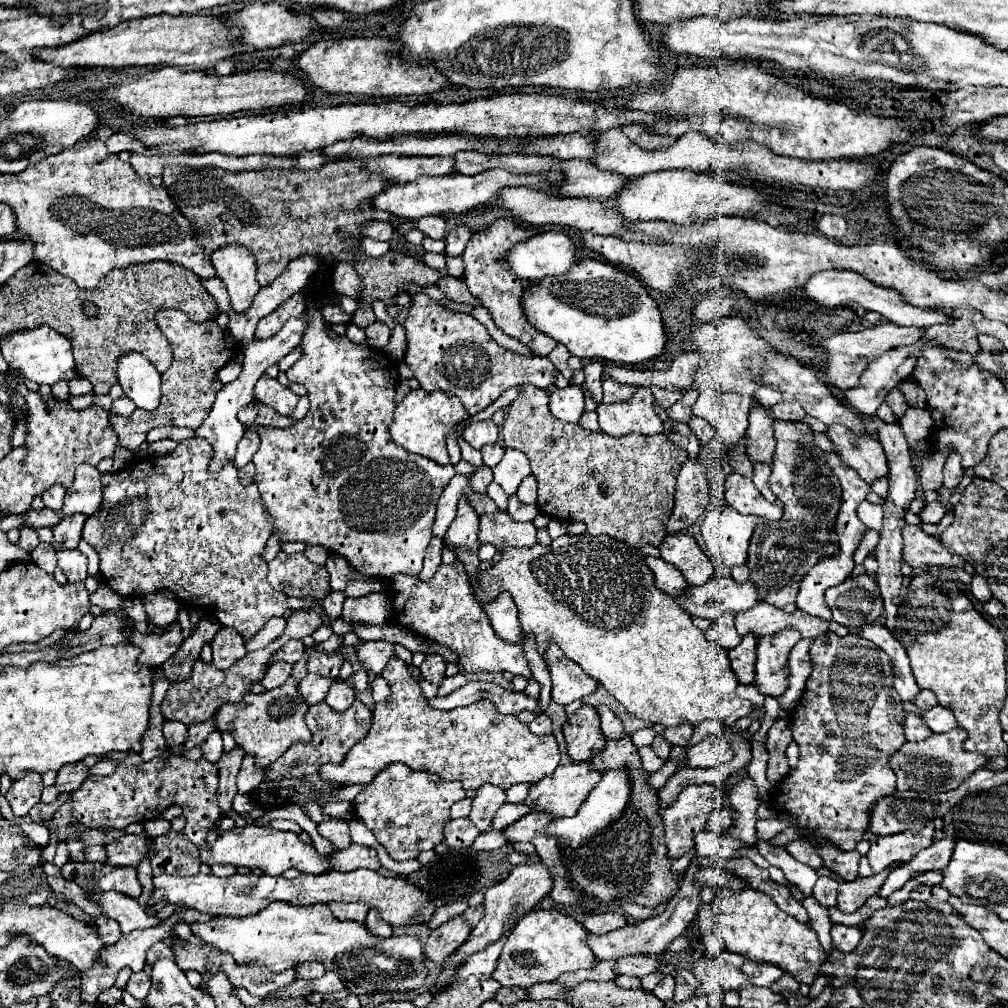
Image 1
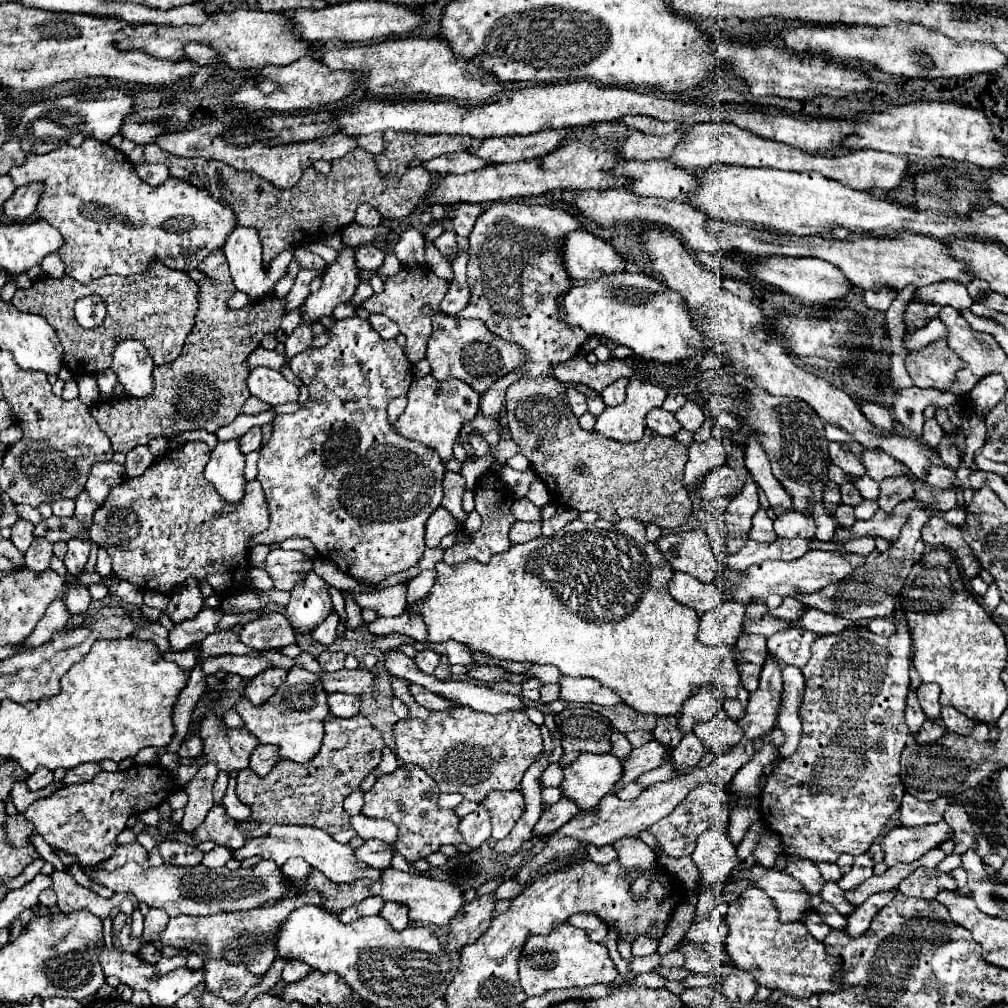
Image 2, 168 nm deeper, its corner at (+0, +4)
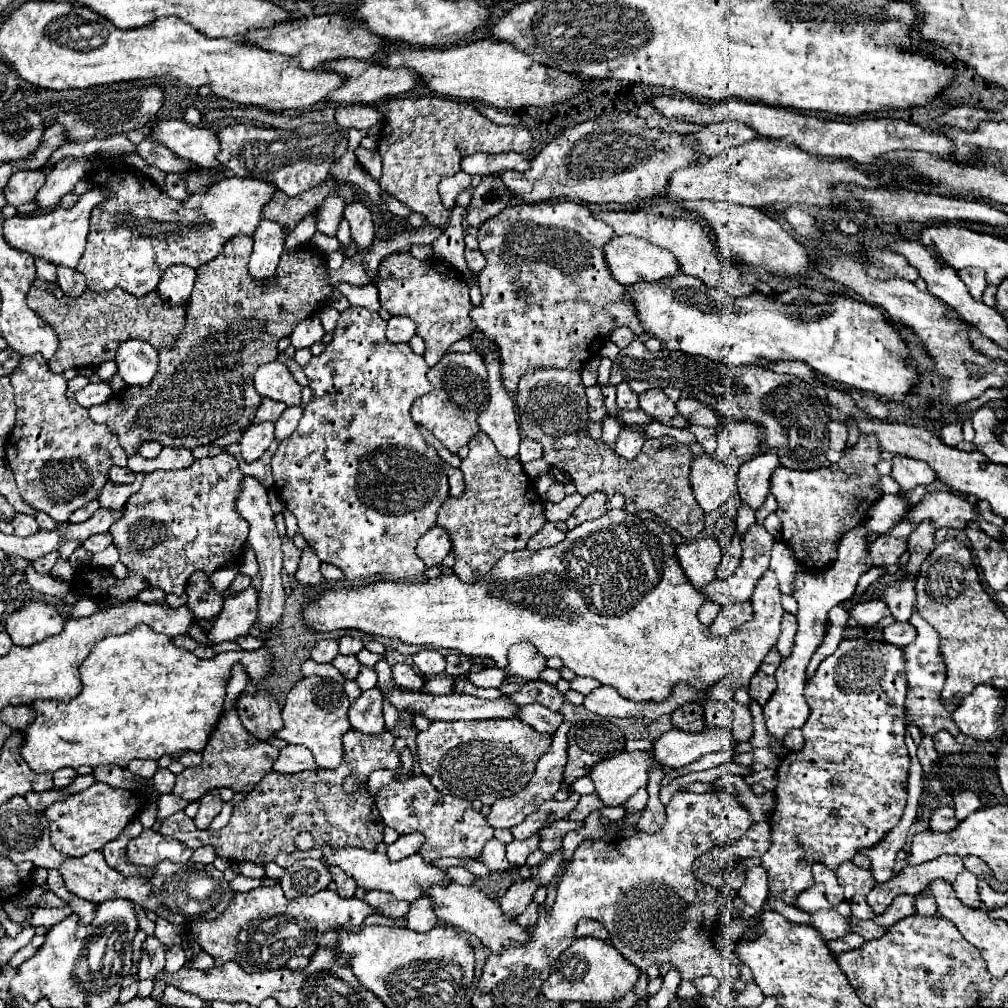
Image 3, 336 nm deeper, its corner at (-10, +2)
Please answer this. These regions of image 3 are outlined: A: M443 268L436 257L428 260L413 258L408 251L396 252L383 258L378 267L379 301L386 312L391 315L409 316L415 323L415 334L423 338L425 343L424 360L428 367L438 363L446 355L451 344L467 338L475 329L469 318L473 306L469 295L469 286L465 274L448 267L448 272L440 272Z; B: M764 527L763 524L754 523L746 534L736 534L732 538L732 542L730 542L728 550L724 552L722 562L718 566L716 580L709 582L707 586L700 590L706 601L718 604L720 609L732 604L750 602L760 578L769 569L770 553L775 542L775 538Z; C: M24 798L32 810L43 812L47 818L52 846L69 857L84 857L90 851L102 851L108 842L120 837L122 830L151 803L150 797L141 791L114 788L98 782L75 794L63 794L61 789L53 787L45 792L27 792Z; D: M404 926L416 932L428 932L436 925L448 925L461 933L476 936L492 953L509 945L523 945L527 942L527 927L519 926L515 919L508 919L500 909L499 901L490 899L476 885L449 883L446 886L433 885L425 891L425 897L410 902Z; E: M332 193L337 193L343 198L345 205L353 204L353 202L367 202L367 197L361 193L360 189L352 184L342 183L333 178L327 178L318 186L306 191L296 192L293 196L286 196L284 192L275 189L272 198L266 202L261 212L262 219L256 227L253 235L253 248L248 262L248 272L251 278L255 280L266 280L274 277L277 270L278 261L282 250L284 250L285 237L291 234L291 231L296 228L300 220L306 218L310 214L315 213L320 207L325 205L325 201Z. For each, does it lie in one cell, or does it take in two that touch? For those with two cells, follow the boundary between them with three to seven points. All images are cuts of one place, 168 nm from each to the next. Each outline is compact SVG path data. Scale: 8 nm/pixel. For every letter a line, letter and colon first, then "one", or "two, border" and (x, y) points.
A: one
B: two, border (741, 535), (742, 552), (740, 563), (731, 575), (721, 580), (716, 580)
C: two, border (67, 797), (53, 802), (43, 811)
D: two, border (425, 897), (431, 902), (437, 924)
E: two, border (263, 219), (275, 221), (281, 227), (284, 237)

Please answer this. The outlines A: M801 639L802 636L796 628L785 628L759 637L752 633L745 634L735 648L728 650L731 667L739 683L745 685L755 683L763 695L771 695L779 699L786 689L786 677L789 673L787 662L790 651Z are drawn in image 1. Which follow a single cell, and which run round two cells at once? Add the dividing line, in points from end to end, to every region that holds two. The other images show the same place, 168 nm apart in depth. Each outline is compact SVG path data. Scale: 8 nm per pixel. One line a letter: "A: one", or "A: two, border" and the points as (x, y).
A: two, border (757, 637), (754, 649), (755, 682)

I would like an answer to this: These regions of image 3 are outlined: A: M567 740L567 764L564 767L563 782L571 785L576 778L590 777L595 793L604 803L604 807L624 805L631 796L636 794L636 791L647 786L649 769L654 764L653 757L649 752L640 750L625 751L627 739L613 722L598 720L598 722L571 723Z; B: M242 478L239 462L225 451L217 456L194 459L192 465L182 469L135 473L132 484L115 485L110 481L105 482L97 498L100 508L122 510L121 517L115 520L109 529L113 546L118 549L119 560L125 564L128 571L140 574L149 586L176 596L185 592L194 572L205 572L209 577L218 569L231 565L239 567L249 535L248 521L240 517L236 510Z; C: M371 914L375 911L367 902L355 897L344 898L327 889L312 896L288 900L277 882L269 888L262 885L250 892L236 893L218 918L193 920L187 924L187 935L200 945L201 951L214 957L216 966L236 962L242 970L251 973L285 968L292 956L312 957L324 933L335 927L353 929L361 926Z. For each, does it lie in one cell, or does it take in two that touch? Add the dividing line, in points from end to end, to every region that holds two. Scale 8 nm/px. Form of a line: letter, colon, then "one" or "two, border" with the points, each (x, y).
A: two, border (624, 751), (598, 761), (589, 770), (587, 775)
B: two, border (147, 473), (139, 489), (127, 498), (122, 509)
C: one

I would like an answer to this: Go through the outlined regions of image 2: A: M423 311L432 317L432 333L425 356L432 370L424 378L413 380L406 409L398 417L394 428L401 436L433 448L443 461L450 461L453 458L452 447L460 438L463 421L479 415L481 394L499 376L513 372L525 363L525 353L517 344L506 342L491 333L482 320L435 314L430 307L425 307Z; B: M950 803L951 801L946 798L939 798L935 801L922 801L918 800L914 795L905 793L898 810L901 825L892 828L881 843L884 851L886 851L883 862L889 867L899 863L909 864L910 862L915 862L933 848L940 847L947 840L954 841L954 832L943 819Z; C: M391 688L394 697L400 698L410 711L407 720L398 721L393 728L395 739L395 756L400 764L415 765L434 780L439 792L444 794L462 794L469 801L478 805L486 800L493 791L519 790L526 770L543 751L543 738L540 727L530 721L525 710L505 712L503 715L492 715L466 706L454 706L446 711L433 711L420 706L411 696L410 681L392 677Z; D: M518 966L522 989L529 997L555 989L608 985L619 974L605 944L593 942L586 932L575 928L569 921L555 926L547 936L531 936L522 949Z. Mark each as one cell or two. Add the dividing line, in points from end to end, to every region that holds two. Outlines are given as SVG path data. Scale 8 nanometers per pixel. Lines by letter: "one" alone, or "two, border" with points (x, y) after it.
A: two, border (430, 373), (438, 379), (446, 379), (449, 376), (459, 377), (473, 387), (480, 395)
B: two, border (942, 820), (936, 823), (914, 826), (901, 825)
C: one
D: one

